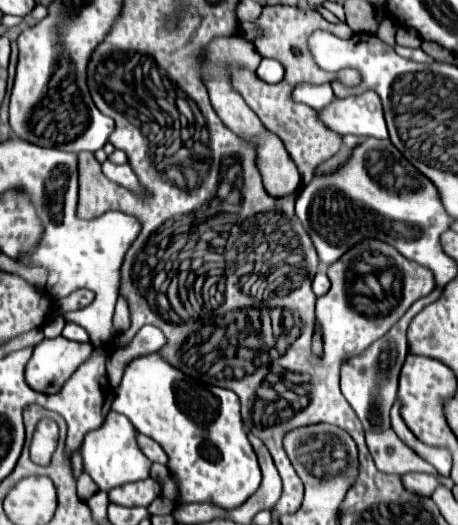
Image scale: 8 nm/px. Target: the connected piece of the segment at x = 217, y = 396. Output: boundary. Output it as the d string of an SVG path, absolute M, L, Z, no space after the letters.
M160 353L136 357L128 363L121 384L115 391L112 411L126 415L138 433L152 437L164 449L168 455L166 467L174 475L178 489L178 505L210 501L226 509L240 507L240 503L246 503L246 499L260 487L260 467L242 425L238 395L234 395L230 389L194 383L192 377L172 367Z

